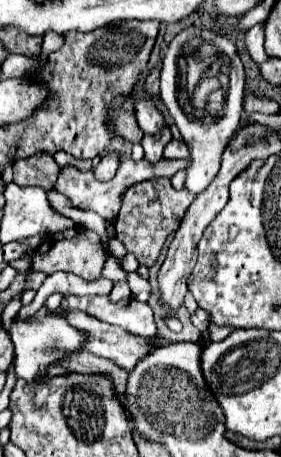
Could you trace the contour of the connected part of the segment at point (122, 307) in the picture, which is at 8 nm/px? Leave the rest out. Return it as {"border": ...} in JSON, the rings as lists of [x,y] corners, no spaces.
{"border":[[[66,296],[62,308],[66,310],[84,310],[86,314],[120,326],[134,336],[150,338],[156,332],[154,314],[150,304],[130,298],[126,302],[112,302],[110,296]]]}

